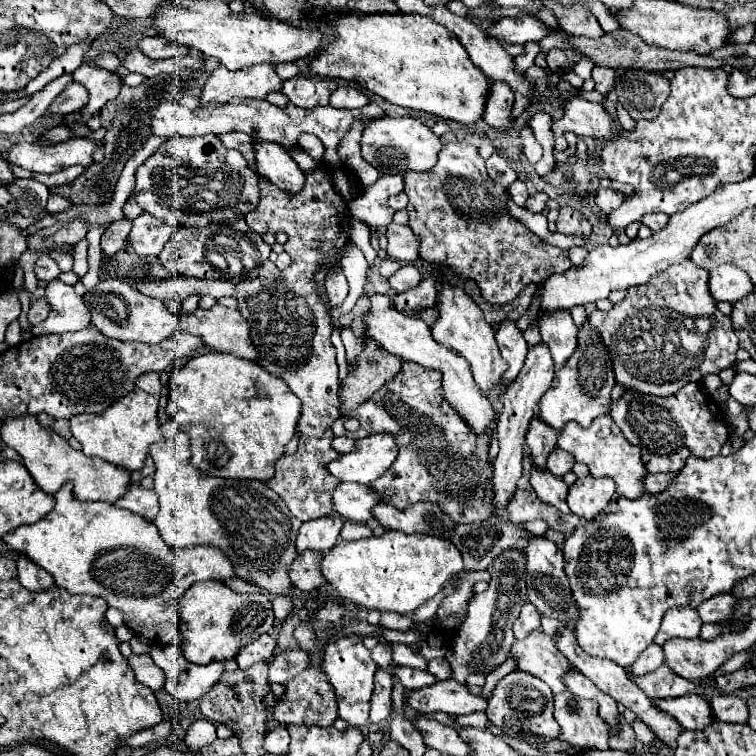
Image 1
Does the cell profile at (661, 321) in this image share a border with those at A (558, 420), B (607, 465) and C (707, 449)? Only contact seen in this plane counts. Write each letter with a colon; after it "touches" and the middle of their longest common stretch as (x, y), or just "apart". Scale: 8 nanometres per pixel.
A: touches (606, 349)
B: apart
C: touches (659, 396)

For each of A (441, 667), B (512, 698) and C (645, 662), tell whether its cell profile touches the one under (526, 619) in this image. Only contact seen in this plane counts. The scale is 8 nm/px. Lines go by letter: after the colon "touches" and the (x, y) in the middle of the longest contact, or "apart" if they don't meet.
A: apart
B: apart
C: apart

